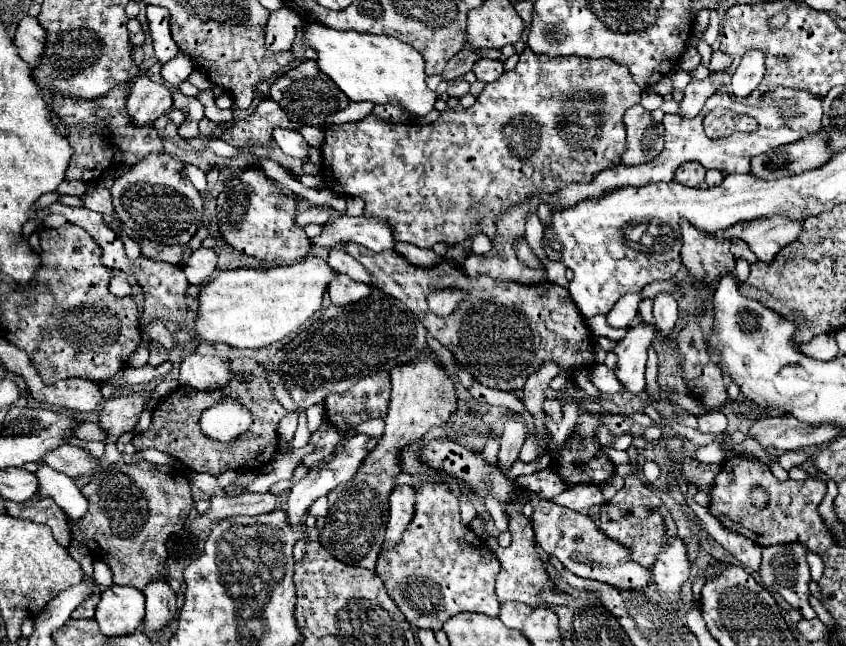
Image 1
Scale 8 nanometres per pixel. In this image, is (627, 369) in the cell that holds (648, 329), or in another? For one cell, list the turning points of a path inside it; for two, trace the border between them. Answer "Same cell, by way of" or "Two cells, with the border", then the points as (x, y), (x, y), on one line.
Same cell, by way of (634, 349)

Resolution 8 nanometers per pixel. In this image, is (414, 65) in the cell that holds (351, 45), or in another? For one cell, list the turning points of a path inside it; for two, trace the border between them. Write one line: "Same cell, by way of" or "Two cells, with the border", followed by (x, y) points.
Same cell, by way of (382, 59)

